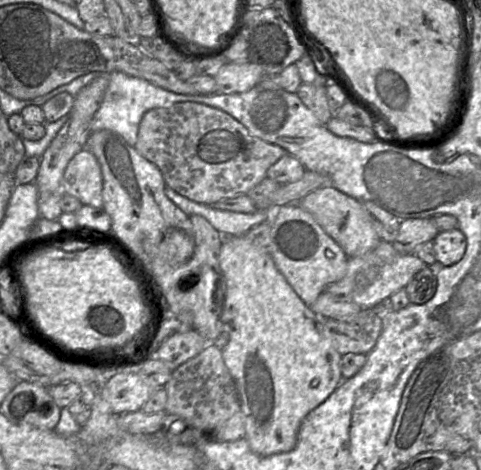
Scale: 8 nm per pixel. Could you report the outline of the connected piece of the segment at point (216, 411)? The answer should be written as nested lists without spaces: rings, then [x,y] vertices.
[[[216,342],[209,343],[198,355],[178,366],[165,389],[168,394],[166,412],[183,417],[191,427],[210,434],[218,441],[246,437],[237,386]]]

